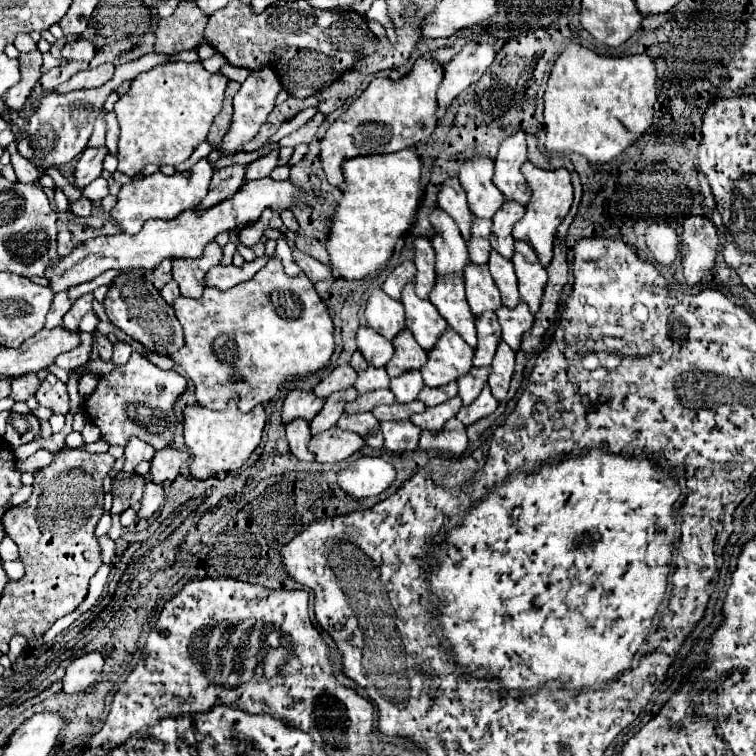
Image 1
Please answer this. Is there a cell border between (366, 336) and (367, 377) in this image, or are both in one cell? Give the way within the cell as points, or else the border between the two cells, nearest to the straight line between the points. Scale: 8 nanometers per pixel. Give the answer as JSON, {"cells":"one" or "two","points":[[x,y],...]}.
{"cells":"two","points":[[357,349],[362,353],[362,356],[364,356],[366,362],[374,366],[374,368],[385,367]]}

